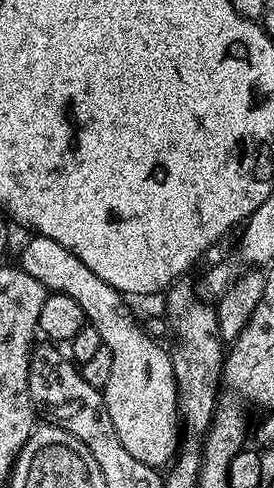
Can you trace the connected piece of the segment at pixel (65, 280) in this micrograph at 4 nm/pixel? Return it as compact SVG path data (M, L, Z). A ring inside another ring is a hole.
M32 235L24 245L24 250L20 253L19 268L26 271L26 275L34 275L38 283L42 283L49 293L61 293L70 295L78 302L84 312L84 320L92 325L102 335L104 348L110 351L114 358L114 368L110 371L110 379L106 379L106 387L102 391L104 394L104 406L106 411L110 411L110 419L114 422L114 427L118 430L118 435L122 438L122 447L138 459L138 463L146 463L150 467L160 469L172 464L180 451L182 440L182 422L180 419L180 407L178 403L178 391L176 390L176 380L174 379L174 367L172 366L172 353L164 350L159 340L147 332L145 326L132 314L132 309L127 305L125 294L120 293L110 283L98 279L74 251L66 251L62 243L54 243L54 239L46 239L39 235Z

